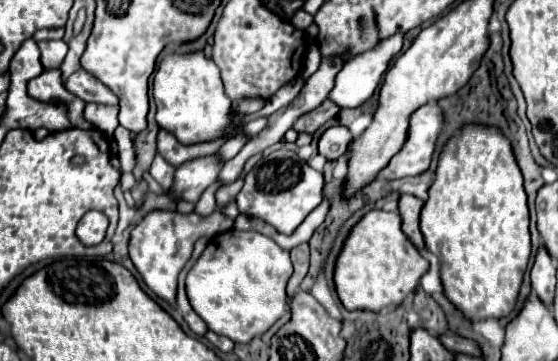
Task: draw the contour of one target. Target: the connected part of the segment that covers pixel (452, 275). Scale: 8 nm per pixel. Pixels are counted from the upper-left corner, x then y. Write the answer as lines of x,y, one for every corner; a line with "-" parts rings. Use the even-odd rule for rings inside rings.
468,125
444,147
420,227
426,247
440,261
448,301
468,319
502,319
516,305
530,261
530,219
522,173
510,143
498,129

